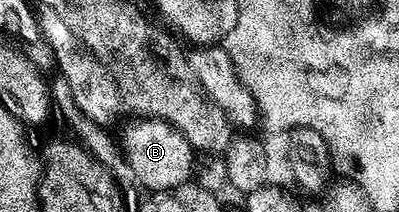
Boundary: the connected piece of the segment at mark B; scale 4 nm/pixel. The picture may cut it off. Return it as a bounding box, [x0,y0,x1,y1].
[120,118,196,192]

